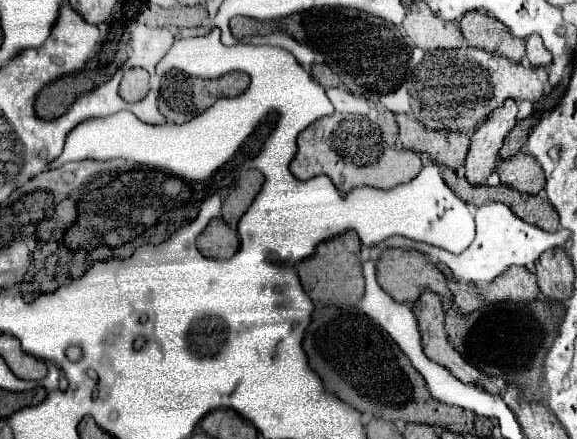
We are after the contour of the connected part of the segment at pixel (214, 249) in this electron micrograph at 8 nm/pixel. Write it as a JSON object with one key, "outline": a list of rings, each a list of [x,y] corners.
{"outline":[[[215,218],[197,238],[197,248],[207,258],[225,260],[225,258],[231,258],[239,250],[239,236],[221,218]]]}

